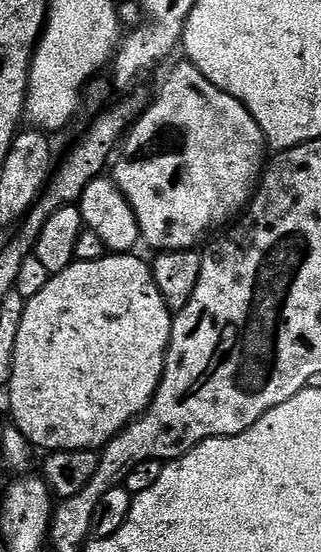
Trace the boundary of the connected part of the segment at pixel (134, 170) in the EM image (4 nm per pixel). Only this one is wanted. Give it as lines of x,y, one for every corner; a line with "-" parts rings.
183,63
167,75
158,98
131,124
121,142
118,162
117,157
113,162
112,180
128,199
143,242
163,253
193,250
198,247
194,245
201,246
207,240
209,229
221,230
249,206
264,172
266,153
268,157
266,137
248,110
232,95
217,89
196,66

